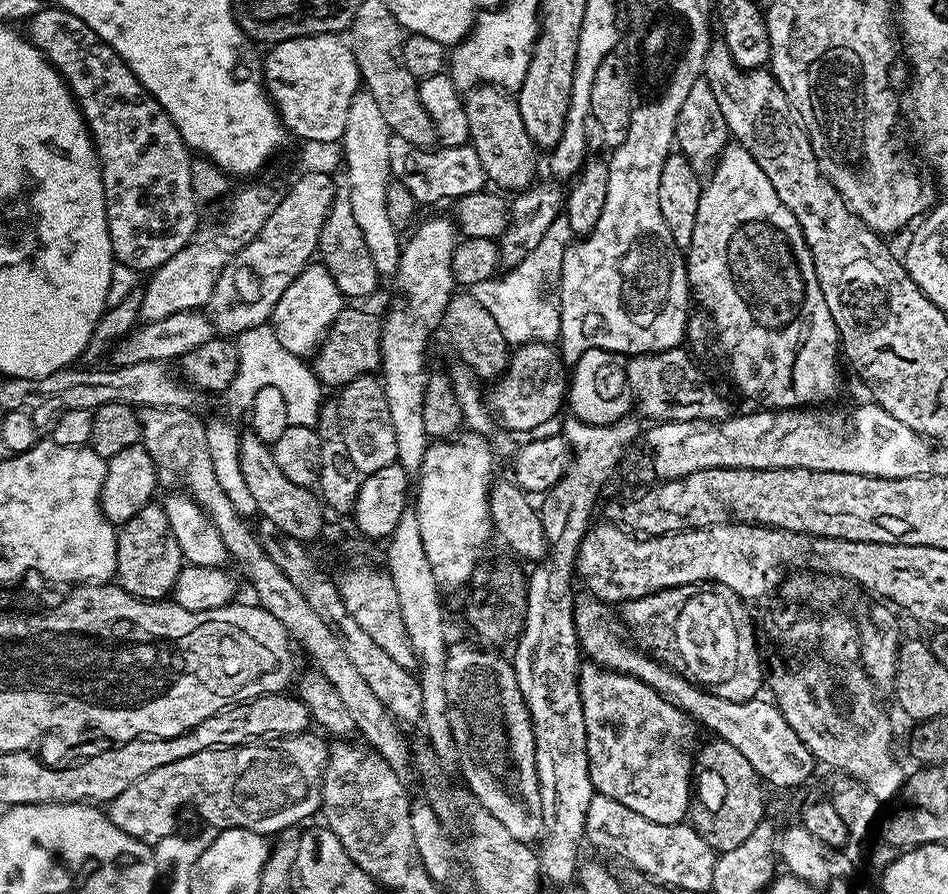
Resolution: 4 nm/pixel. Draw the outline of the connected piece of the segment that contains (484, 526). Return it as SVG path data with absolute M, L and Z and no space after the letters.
M468 430L457 435L454 442L447 439L429 443L414 480L414 515L421 530L422 546L434 578L445 589L456 588L471 578L476 555L488 535L491 537L494 532L492 521L488 519L486 497L488 475L492 472L492 450L484 439L481 433Z

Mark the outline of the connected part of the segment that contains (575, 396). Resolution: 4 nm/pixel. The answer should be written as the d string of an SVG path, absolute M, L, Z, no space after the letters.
M679 347L665 352L625 356L619 352L591 348L582 353L580 361L571 369L572 381L568 386L548 384L548 392L552 392L552 396L556 396L556 392L564 396L566 392L567 407L572 407L571 415L585 424L613 424L616 420L625 419L635 404L641 412L639 415L649 416L652 422L719 422L728 419L730 409L727 402L708 381L707 374L692 361L691 354L684 351Z

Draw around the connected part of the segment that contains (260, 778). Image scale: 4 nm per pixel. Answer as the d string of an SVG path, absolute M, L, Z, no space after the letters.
M308 734L273 736L249 740L247 744L207 748L186 758L178 758L166 766L150 770L150 774L138 778L134 786L126 786L126 790L107 805L108 817L118 830L149 846L177 831L176 815L184 807L193 808L213 830L241 827L242 830L256 831L258 835L272 838L275 832L284 832L321 811L321 776L328 763L329 749L322 741L311 740L310 737Z

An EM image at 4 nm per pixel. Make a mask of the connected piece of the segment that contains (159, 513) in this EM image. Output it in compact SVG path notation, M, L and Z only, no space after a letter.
M151 502L139 508L132 518L126 521L125 524L119 525L116 533L116 574L115 579L118 581L119 587L125 588L128 593L139 600L163 600L169 595L174 586L174 582L178 578L181 568L185 567L186 561L183 554L179 550L178 541L171 533L170 522L167 521L167 516L164 513L163 507L159 503Z

